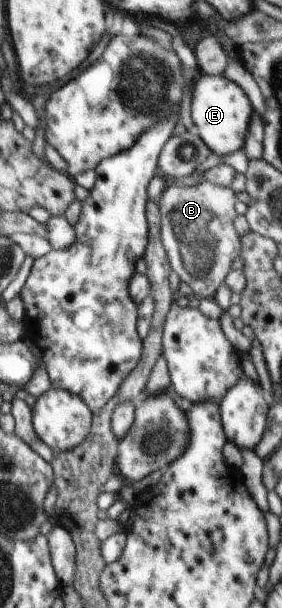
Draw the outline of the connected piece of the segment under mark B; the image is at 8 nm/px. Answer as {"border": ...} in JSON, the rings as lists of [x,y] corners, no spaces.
{"border":[[[204,181],[196,186],[165,186],[163,196],[157,200],[160,210],[160,240],[170,268],[179,275],[181,282],[189,285],[193,295],[200,299],[213,298],[225,277],[232,270],[233,261],[241,255],[240,236],[234,228],[238,215],[247,213],[247,205],[236,198],[232,187]]]}

